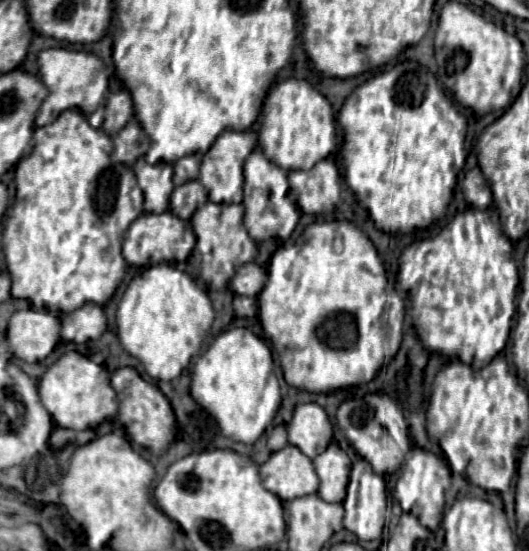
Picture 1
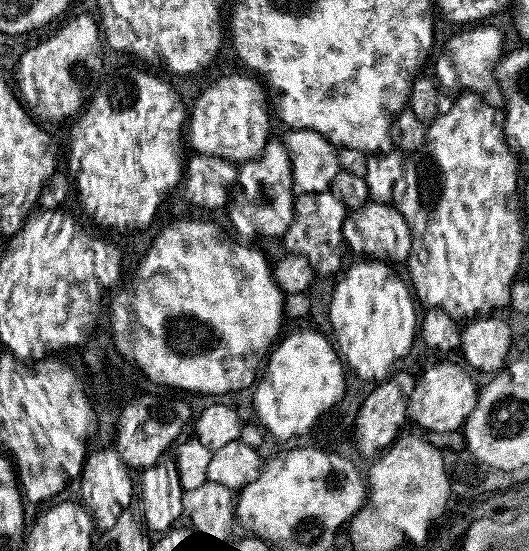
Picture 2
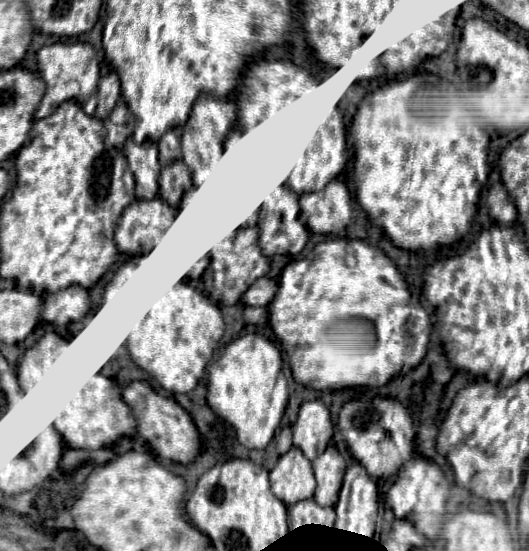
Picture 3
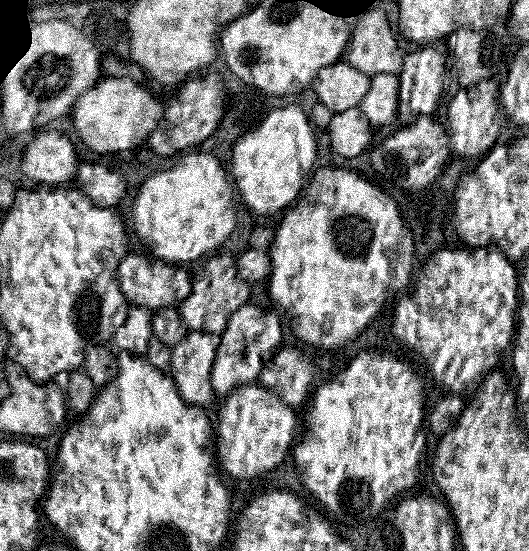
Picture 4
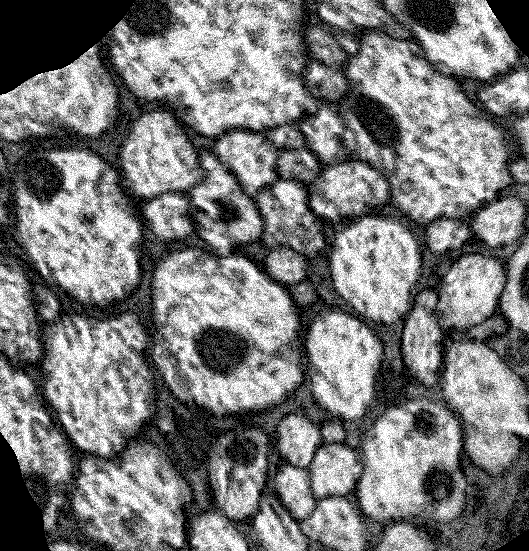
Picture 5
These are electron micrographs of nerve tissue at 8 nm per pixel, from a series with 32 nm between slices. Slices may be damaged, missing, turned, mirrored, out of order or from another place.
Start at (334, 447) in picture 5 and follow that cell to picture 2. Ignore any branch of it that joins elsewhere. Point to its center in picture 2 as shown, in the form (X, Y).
(235, 464)

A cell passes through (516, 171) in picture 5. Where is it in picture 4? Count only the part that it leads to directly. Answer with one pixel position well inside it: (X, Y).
(3, 192)

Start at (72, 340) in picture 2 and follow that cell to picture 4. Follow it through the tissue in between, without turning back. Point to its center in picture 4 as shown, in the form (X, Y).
(461, 314)

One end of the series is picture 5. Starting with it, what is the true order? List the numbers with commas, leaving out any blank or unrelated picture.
5, 2, 4, 1, 3

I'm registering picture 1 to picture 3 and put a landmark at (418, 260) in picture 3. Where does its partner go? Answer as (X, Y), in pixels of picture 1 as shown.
(396, 243)

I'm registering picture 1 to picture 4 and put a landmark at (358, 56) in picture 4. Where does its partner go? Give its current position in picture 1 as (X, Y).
(299, 510)

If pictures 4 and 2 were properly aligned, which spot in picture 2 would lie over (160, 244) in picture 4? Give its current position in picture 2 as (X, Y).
(385, 278)

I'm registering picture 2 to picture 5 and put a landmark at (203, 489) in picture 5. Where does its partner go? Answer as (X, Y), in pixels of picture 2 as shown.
(109, 428)

